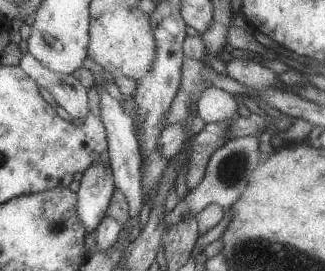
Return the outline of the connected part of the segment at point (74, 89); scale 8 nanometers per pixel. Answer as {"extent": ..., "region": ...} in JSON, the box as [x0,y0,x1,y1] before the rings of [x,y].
{"extent":[18,52,88,120],"region":[[[28,52],[21,55],[18,65],[38,87],[44,87],[72,119],[81,120],[88,115],[88,89],[74,79],[72,74],[48,70]]]}

